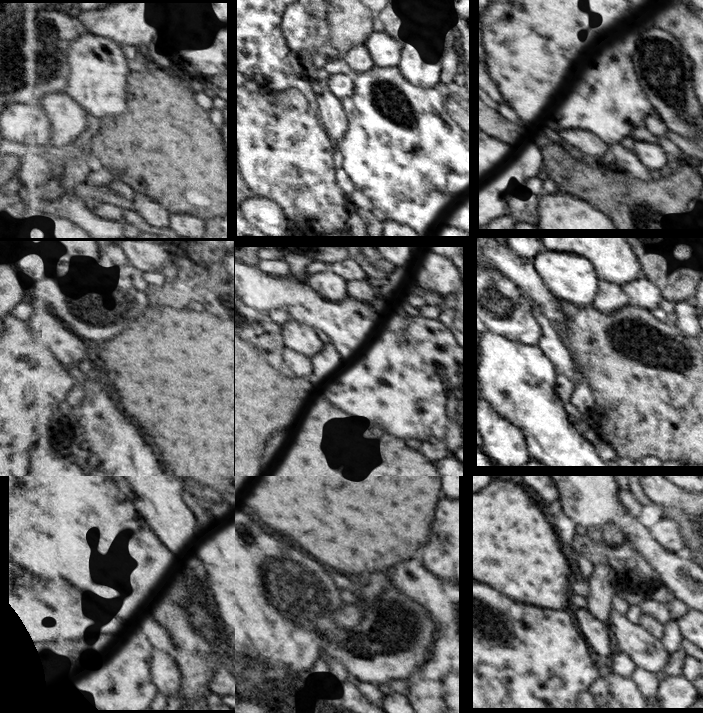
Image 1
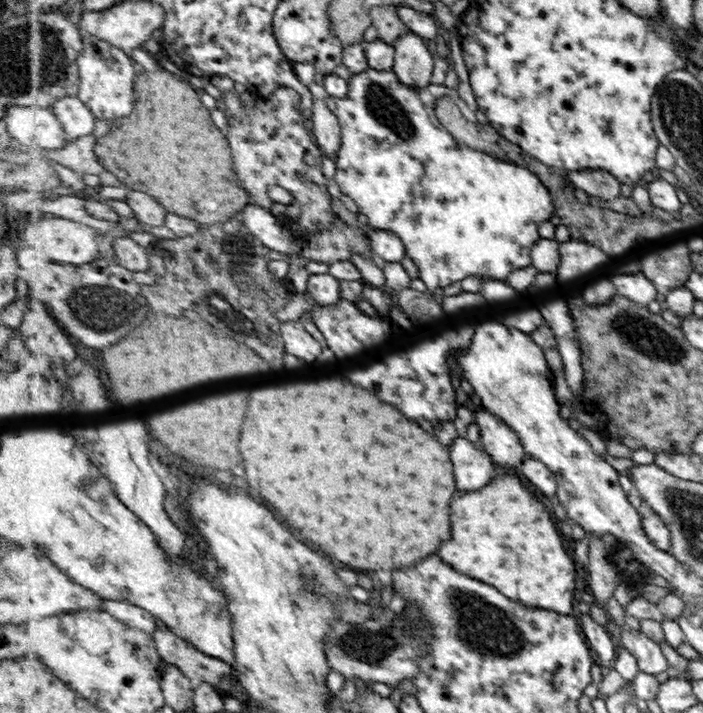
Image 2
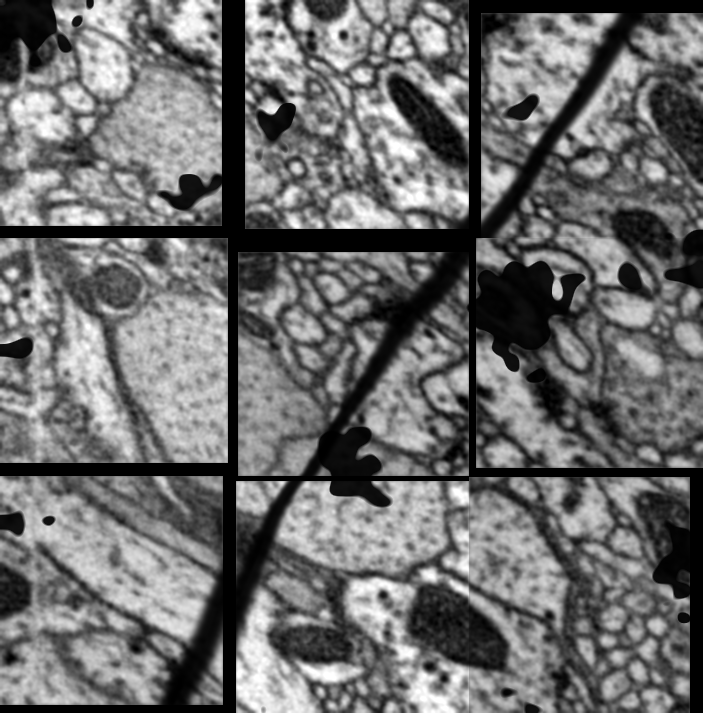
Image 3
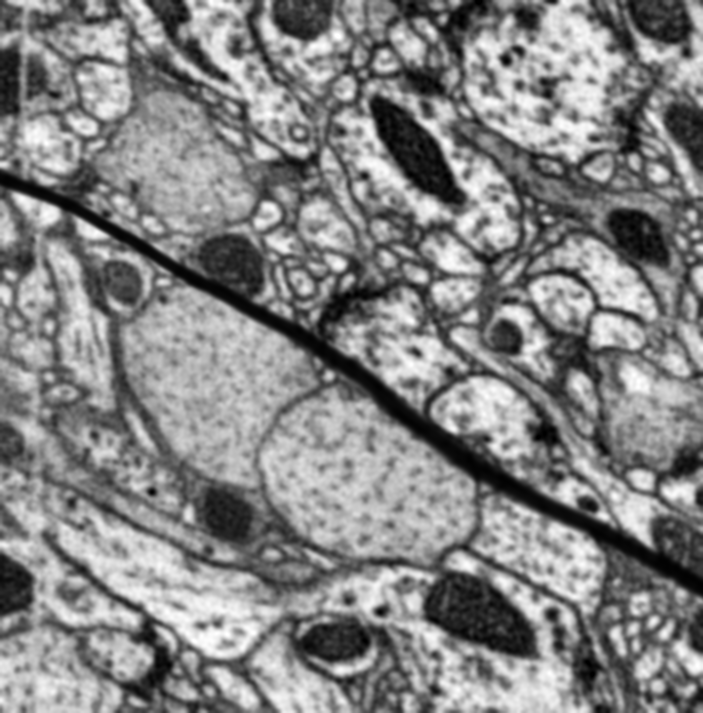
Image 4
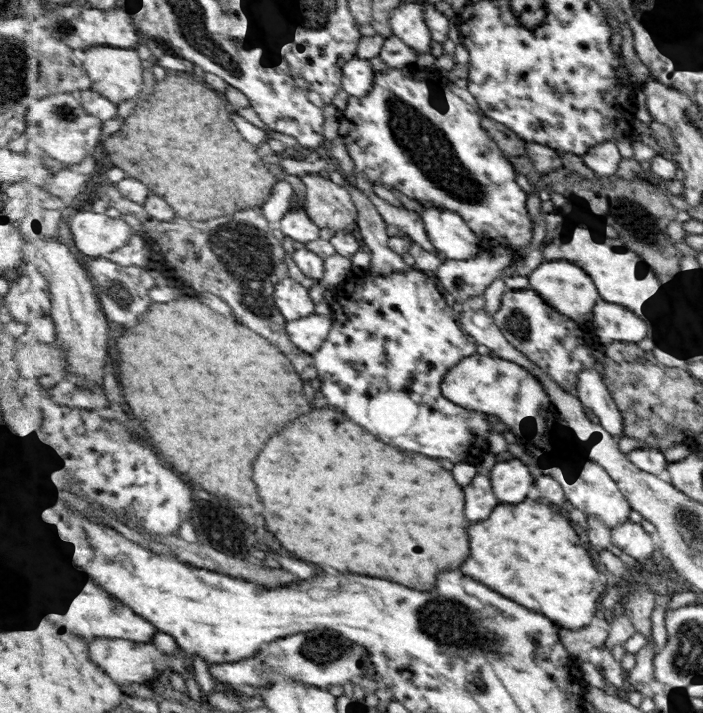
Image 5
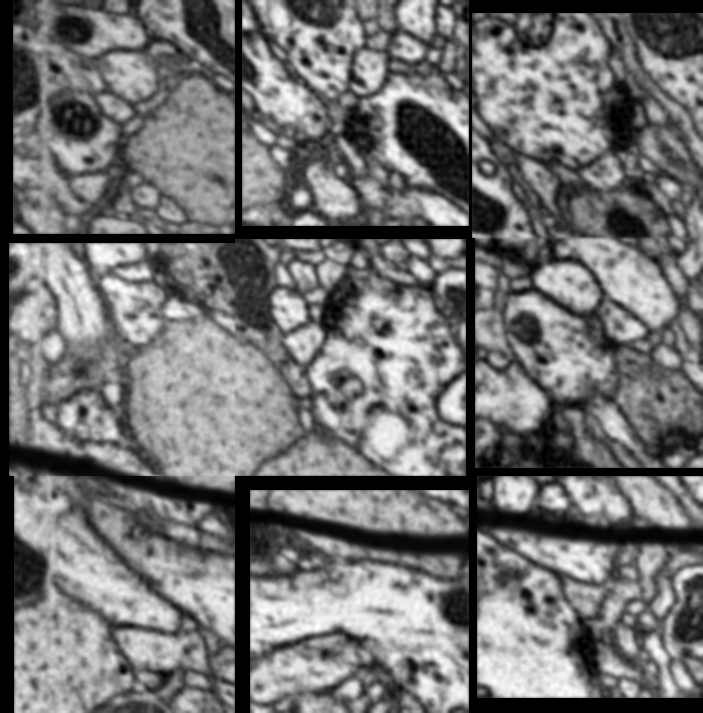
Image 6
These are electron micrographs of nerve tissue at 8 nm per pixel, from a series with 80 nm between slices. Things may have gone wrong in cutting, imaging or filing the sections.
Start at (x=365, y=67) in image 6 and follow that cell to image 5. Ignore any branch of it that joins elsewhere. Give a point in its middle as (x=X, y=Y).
(x=359, y=75)

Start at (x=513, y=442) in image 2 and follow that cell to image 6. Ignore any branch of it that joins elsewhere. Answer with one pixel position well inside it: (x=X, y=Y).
(x=516, y=495)

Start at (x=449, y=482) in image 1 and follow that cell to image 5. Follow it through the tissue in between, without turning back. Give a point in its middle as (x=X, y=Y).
(x=481, y=500)

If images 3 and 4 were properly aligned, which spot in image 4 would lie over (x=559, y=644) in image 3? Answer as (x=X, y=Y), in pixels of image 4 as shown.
(x=591, y=630)

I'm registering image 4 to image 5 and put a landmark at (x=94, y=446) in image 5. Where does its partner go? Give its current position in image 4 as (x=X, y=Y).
(x=98, y=438)

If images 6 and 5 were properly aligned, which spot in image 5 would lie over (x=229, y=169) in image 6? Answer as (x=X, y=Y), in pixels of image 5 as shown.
(x=217, y=165)

